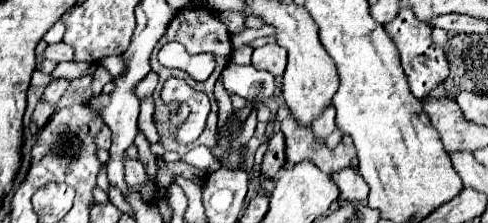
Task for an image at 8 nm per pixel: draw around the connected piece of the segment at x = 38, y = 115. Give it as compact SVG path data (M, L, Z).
M37 103L37 107L35 107L35 111L33 111L33 115L31 115L31 123L35 123L37 125L37 129L41 129L47 121L49 121L49 117L53 115L53 107L49 105L49 103Z

